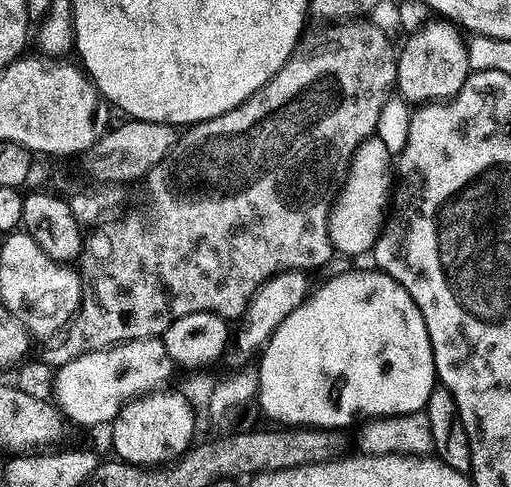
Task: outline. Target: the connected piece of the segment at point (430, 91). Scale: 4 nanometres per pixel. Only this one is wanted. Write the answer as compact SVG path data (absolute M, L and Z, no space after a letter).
M435 18L410 33L403 48L398 49L395 83L398 95L408 102L446 100L457 94L473 69L467 57L468 41L455 24L443 18Z

